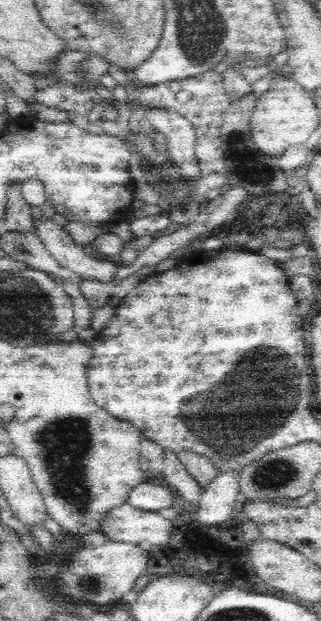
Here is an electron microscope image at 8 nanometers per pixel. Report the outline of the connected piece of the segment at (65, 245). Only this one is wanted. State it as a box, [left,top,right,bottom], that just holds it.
[33,217,117,286]

